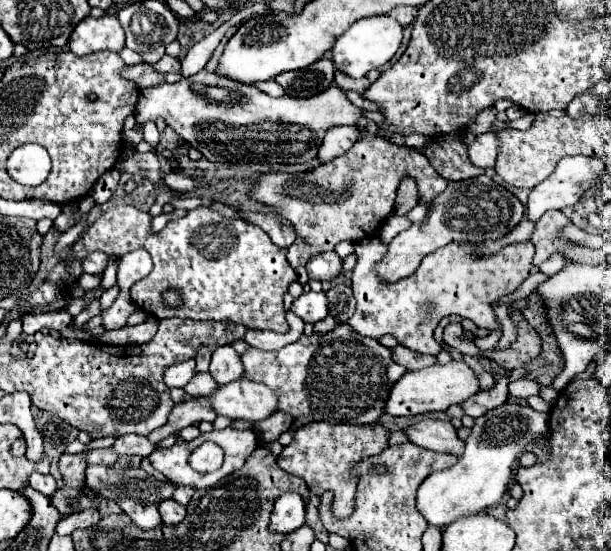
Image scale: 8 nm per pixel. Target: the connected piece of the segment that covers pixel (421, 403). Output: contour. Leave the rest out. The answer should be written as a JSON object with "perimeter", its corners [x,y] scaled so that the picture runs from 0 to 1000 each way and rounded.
{"perimeter":[[[736,653],[733,661],[707,661],[704,668],[681,672],[681,675],[664,675],[661,686],[655,686],[628,733],[628,748],[638,755],[681,755],[681,751],[697,751],[697,748],[727,748],[740,733],[756,733],[769,719],[782,711],[782,686],[776,675],[759,661]]]}

